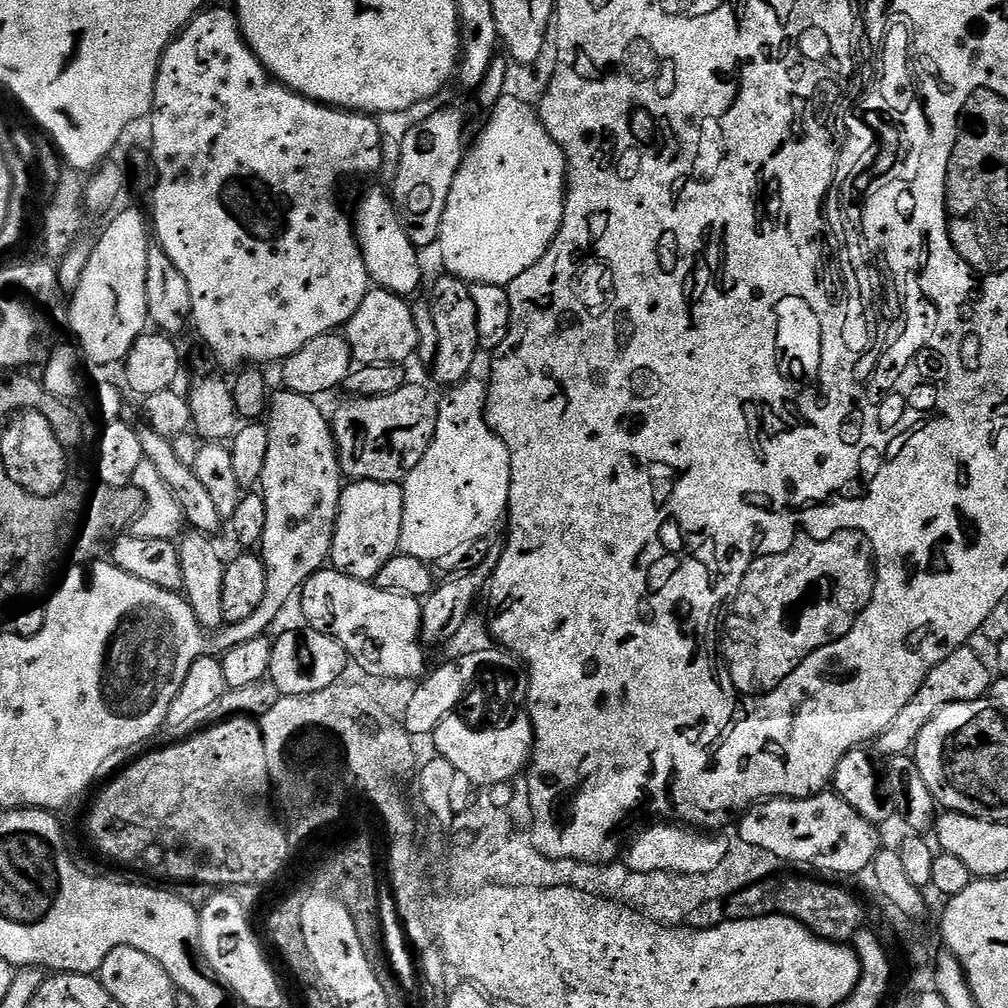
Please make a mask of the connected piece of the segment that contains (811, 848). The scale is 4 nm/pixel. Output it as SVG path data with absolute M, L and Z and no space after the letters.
M825 790L810 798L786 798L779 796L775 800L761 800L752 805L739 817L740 832L738 838L753 846L762 847L776 854L785 865L809 864L820 872L837 872L840 876L856 876L859 872L867 873L876 863L876 856L882 851L877 825L870 823L854 806L850 806L835 791Z

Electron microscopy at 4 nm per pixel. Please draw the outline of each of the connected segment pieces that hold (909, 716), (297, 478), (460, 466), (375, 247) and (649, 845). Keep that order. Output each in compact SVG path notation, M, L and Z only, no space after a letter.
M968 645L959 648L944 659L927 675L922 686L914 694L914 698L906 704L902 713L884 731L883 735L876 741L879 752L893 758L895 756L907 755L914 747L918 734L925 729L926 724L932 721L948 705L957 704L962 701L976 701L985 699L992 689L994 683L993 669L980 660L976 652Z
M288 389L275 392L269 397L266 423L270 441L266 452L266 466L263 467L263 478L260 483L261 493L267 502L266 530L260 543L260 554L264 567L268 569L266 595L262 598L262 605L258 606L258 609L243 622L227 623L223 628L215 630L201 627L198 630L201 640L200 652L197 653L199 657L218 658L242 643L265 637L290 598L293 599L305 581L325 567L331 557L344 475L340 468L340 457L337 454L331 423L317 404L319 403L313 397Z
M469 378L460 384L451 385L447 389L448 392L442 396L440 400L440 413L438 414L438 426L434 438L430 442L430 446L426 450L426 454L422 458L422 462L418 462L418 466L414 466L414 470L410 470L410 474L404 477L402 487L404 489L404 513L402 514L402 534L400 535L400 552L410 558L418 558L425 562L439 562L442 558L446 558L446 554L451 554L458 546L463 546L466 542L478 542L479 540L491 537L492 531L496 527L501 527L502 521L505 519L508 511L508 499L510 498L510 480L512 474L512 462L510 460L510 450L506 446L506 442L492 429L488 424L488 385L482 379Z
M372 188L361 198L356 216L354 212L356 240L364 255L369 281L395 296L412 298L417 295L415 292L419 290L420 279L424 276L420 269L421 253L410 242L410 238L406 238L406 230L400 221L393 197L385 189L384 192L380 188Z
M679 823L656 824L648 828L632 844L626 863L634 871L675 872L678 875L706 874L716 871L718 864L728 854L729 841L719 840L716 834L705 834L692 826L681 826Z

